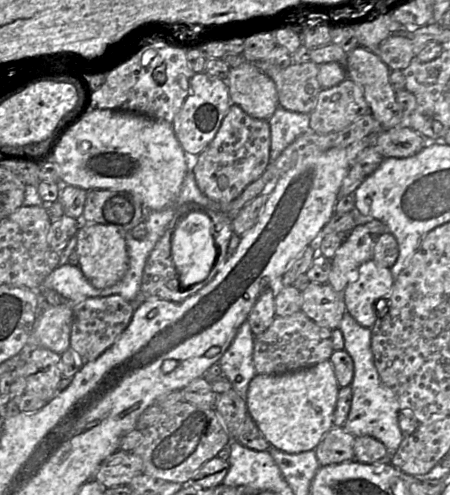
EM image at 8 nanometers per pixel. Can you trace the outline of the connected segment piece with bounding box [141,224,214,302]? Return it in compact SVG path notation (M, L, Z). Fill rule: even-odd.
M173 224L157 241L146 261L141 283L141 296L143 298L157 297L173 302L182 302L214 277L209 276L205 281L196 283L188 289L182 287L180 276L171 257L172 232Z

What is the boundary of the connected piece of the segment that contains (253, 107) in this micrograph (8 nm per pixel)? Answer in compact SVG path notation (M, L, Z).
M244 61L235 68L230 68L227 82L231 104L239 106L251 117L269 120L278 108L278 95L273 80L260 70L256 64Z

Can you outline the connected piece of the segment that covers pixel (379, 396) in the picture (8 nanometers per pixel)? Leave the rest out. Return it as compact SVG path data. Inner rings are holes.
M345 311L339 325L344 336L344 350L354 363L354 375L350 384L352 402L347 420L343 427L355 437L372 436L381 441L393 456L405 437L399 427L398 415L401 410L392 390L381 380L374 363L371 349L371 328L363 327Z

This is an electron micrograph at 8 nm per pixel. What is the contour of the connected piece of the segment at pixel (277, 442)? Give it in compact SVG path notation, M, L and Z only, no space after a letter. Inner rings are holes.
M330 360L283 374L256 374L247 392L248 414L271 446L290 454L315 450L334 426L339 389Z

